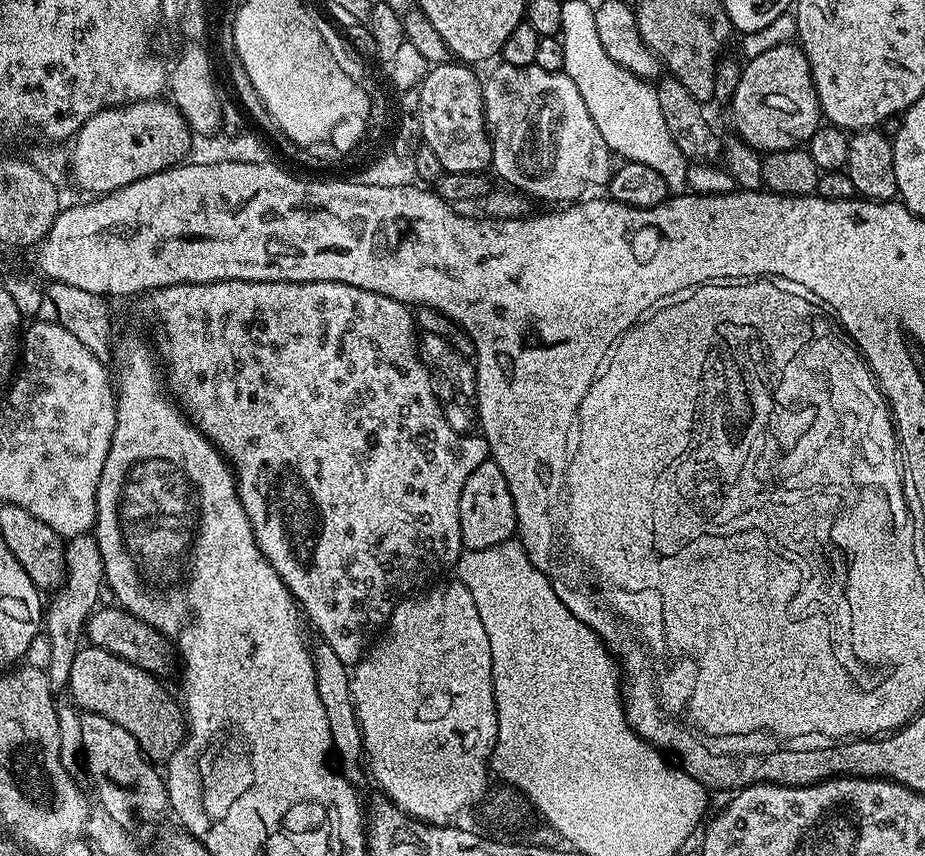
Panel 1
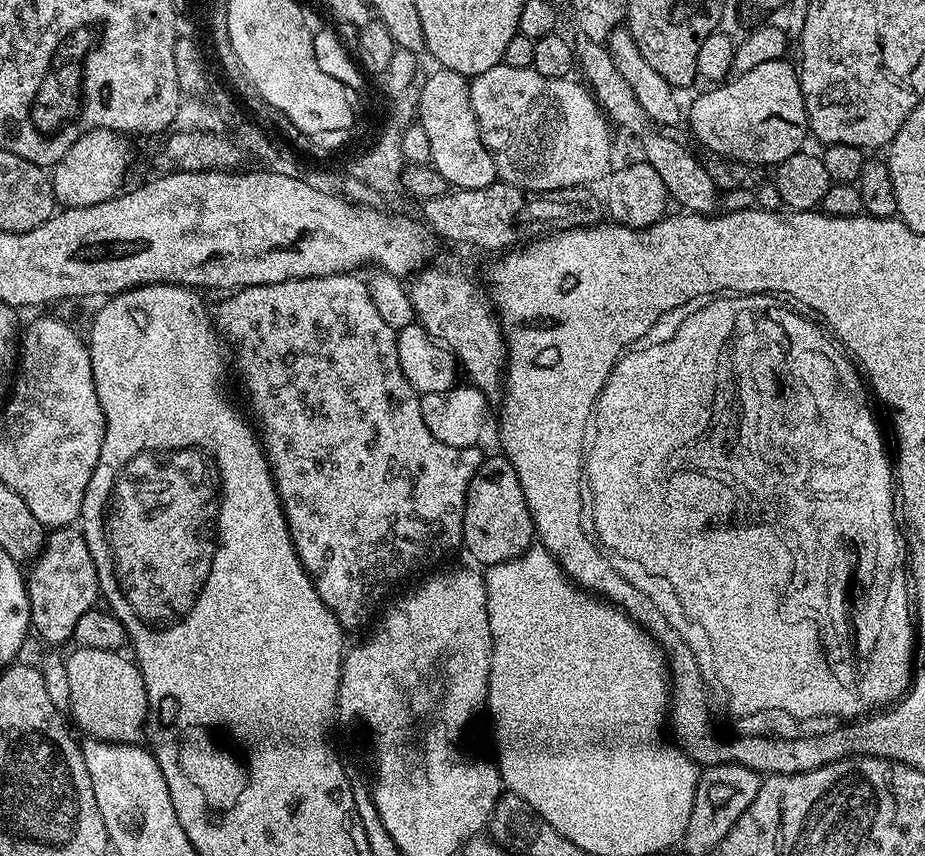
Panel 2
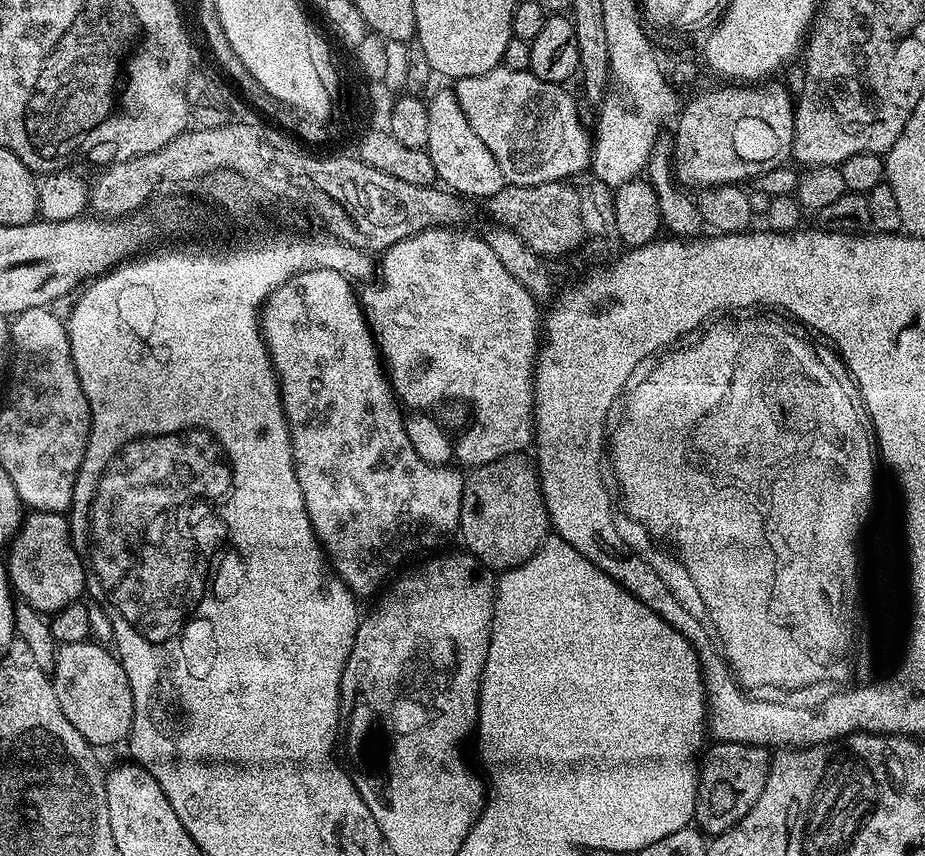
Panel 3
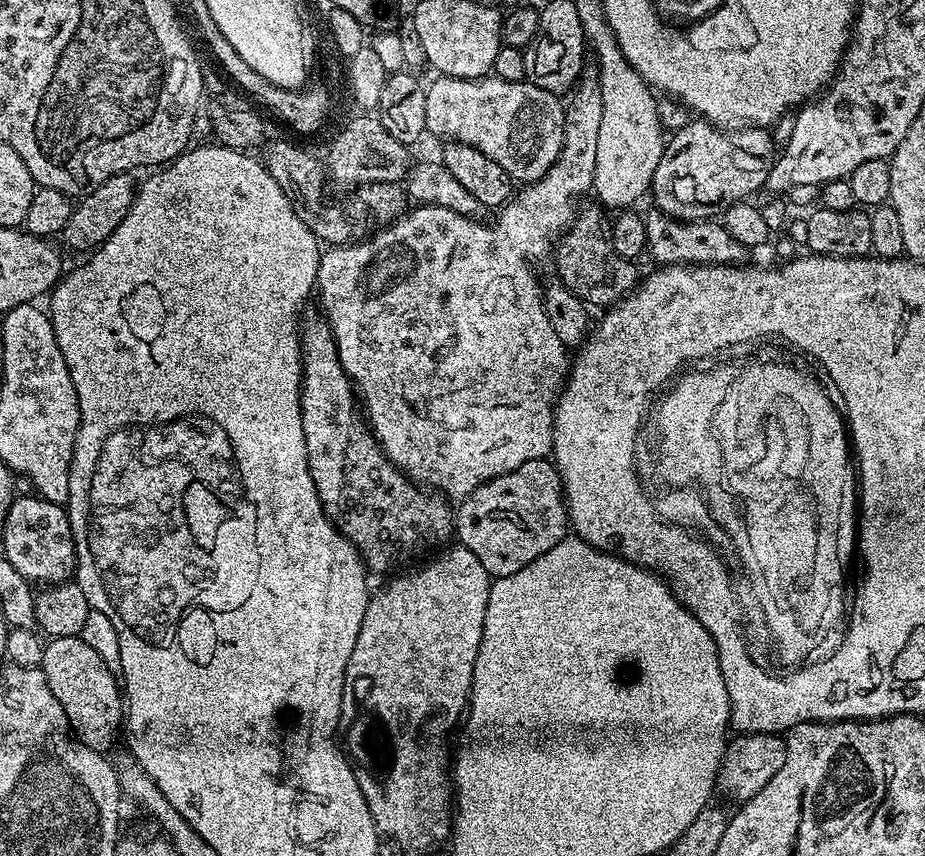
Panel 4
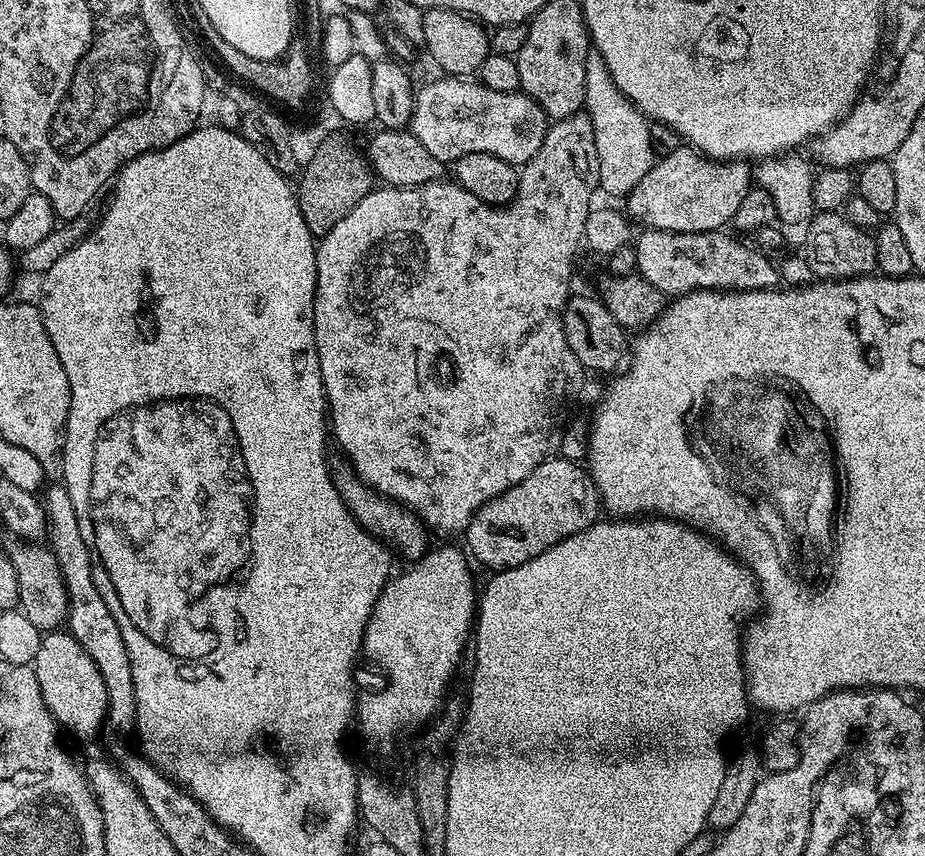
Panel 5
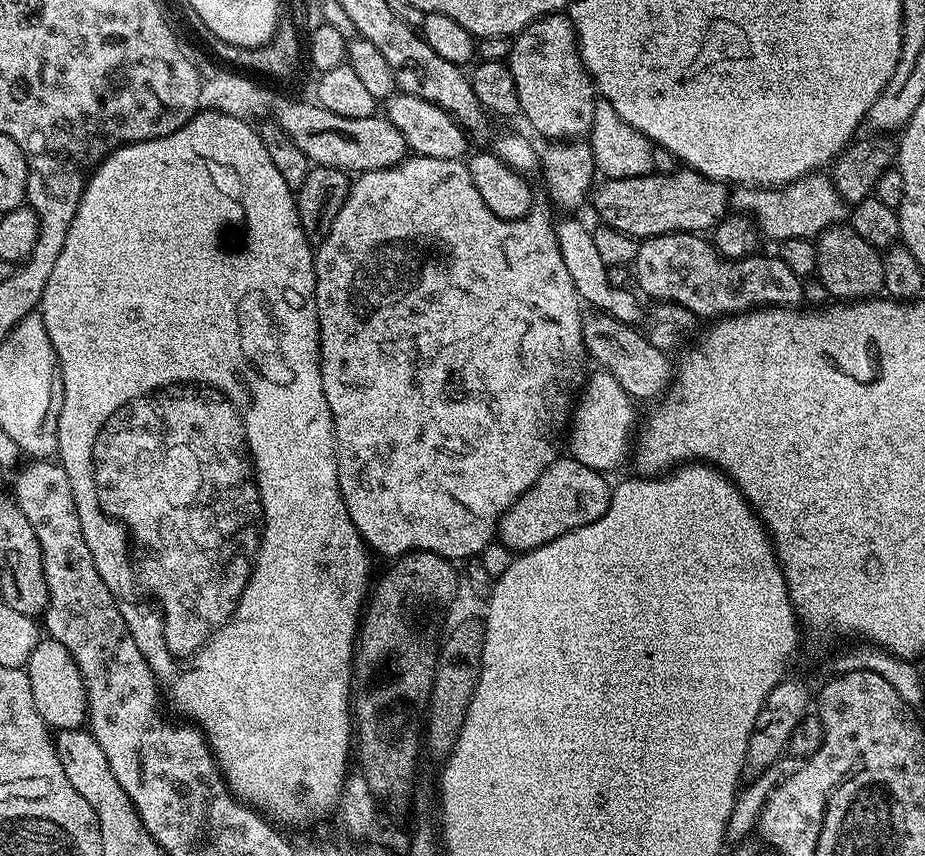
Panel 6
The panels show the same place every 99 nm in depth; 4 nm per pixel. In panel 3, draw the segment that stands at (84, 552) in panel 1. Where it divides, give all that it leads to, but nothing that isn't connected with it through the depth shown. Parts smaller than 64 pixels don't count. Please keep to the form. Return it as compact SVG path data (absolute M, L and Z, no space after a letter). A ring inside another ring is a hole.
M29 511L8 554L6 567L15 595L34 610L55 614L81 599L86 560L72 535L72 525L65 513Z

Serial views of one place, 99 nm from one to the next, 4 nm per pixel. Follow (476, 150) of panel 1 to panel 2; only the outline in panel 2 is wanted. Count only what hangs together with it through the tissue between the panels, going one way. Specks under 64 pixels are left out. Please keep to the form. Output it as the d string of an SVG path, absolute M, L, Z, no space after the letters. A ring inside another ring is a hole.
M437 67L428 72L428 81L423 87L418 123L422 130L426 130L427 138L430 142L431 165L436 168L442 178L453 189L459 190L482 190L486 186L497 183L496 163L488 152L484 140L480 137L480 127L474 114L474 106L470 102L470 80L469 77L458 74L449 68Z

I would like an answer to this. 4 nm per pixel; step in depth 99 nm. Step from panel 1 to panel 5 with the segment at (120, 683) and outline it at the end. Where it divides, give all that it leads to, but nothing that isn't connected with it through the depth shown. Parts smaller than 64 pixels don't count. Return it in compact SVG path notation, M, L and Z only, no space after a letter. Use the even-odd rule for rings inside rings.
M57 630L41 635L38 654L31 665L38 678L38 690L42 690L42 698L57 725L67 735L69 732L80 740L94 739L100 727L105 727L108 718L106 682L102 682L102 674L98 674L94 658L82 650L71 632Z

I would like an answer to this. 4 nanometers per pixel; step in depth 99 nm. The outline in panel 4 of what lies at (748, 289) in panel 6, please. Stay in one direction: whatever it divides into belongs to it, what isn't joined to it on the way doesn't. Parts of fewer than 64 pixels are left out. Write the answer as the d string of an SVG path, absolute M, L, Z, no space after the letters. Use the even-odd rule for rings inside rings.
M652 210L644 216L644 225L646 226L646 249L647 255L653 256L657 261L657 265L665 264L739 264L745 263L744 255L746 249L742 242L738 242L738 238L734 238L734 234L730 234L730 230L724 228L723 223L717 222L715 219L710 220L676 220L667 213Z

